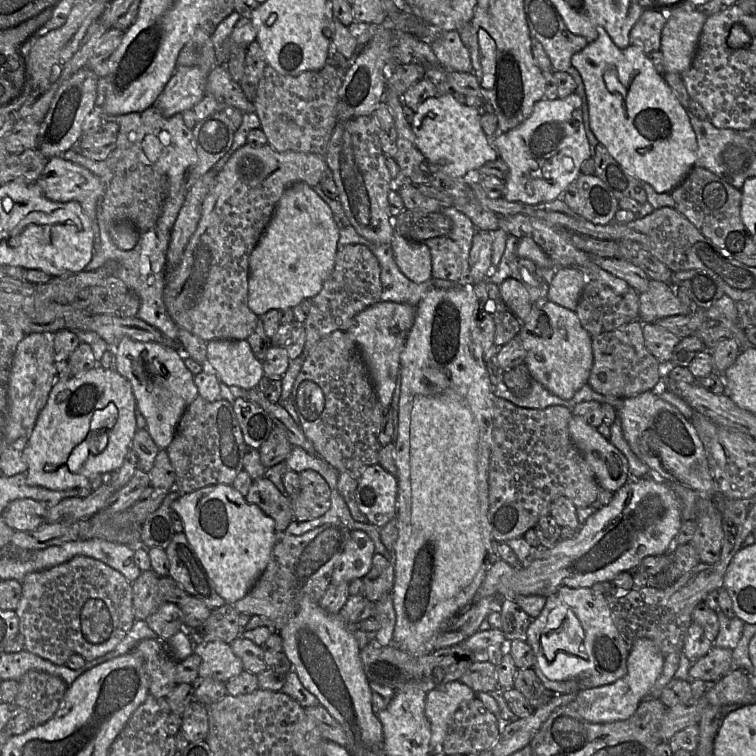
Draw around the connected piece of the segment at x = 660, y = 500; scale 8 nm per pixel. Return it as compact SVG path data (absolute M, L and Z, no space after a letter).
M650 476L630 478L614 493L608 505L596 510L586 519L573 538L558 541L550 548L534 548L529 560L519 566L513 567L502 560L491 563L477 591L477 597L495 596L500 599L529 595L548 597L561 587L591 588L597 582L611 581L621 572L632 572L645 557L667 554L674 546L682 523L680 502L666 482Z

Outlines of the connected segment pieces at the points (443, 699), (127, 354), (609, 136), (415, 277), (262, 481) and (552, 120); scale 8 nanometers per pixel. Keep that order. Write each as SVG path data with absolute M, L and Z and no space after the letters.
M460 681L446 683L426 693L425 715L432 731L433 754L441 752L455 712L463 703L476 698L476 694Z
M123 338L109 349L115 355L115 370L131 383L136 408L146 421L146 430L159 449L166 450L174 438L186 408L199 396L194 374L184 363L184 353L176 347Z
M602 27L597 30L598 38L571 58L585 86L590 128L612 157L641 182L649 183L659 193L671 192L697 158L697 139L688 113L642 48L630 45L620 49Z
M395 232L389 246L396 264L409 280L416 284L431 280L431 255L423 242L409 240Z
M265 477L253 480L245 499L248 503L259 507L267 516L274 520L276 532L284 532L294 520L290 499L282 495L276 486Z
M572 93L561 99L548 100L543 98L534 105L531 114L522 124L495 138L493 148L510 170L505 180L503 194L505 200L536 205L558 199L567 186L581 175L581 165L593 155L593 147L588 141L583 123L581 97Z

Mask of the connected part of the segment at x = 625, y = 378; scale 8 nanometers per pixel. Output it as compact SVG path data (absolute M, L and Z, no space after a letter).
M637 319L616 330L592 336L593 364L587 384L594 391L610 397L629 398L660 388L661 363L645 345L642 324Z

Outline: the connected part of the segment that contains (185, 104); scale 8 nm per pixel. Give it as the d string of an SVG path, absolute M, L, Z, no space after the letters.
M177 66L154 105L165 117L192 110L206 95L207 82L208 73L200 67Z

